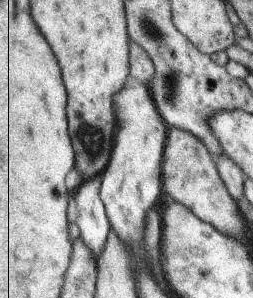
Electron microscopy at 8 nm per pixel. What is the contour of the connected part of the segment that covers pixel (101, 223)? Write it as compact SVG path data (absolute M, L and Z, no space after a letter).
M102 173L89 180L83 180L73 192L78 209L76 224L80 229L80 237L90 246L94 261L98 263L112 229L105 201L101 196L104 178L105 174Z

